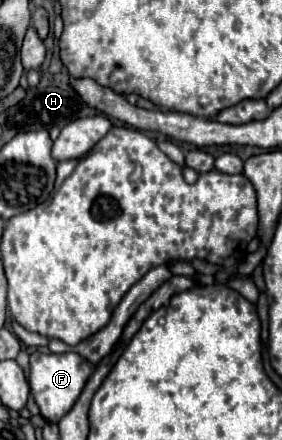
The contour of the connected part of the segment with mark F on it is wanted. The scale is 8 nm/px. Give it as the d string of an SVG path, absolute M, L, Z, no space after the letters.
M64 352L64 354L30 354L30 388L34 394L34 400L40 408L40 414L48 422L58 422L78 400L86 380L90 378L94 366L88 364L80 354L76 352Z

